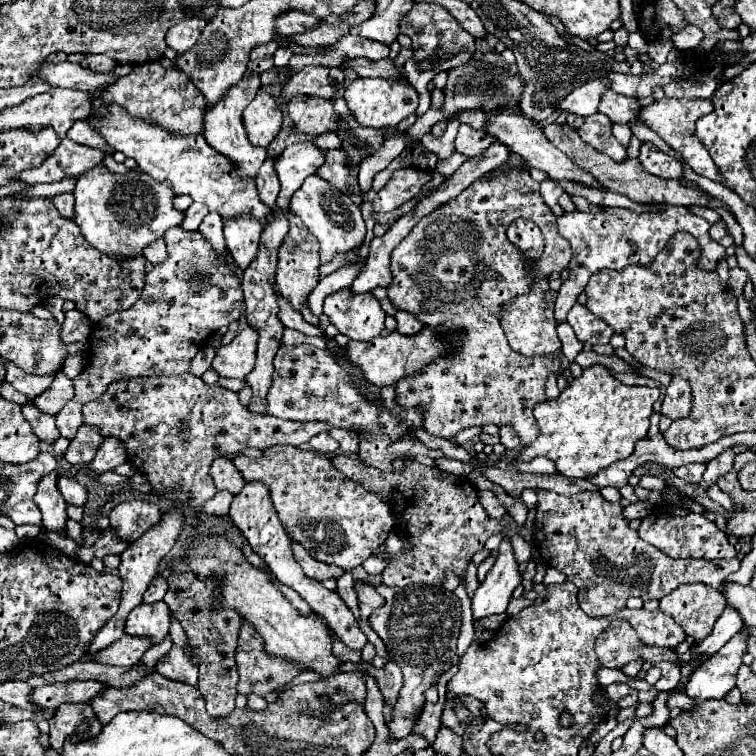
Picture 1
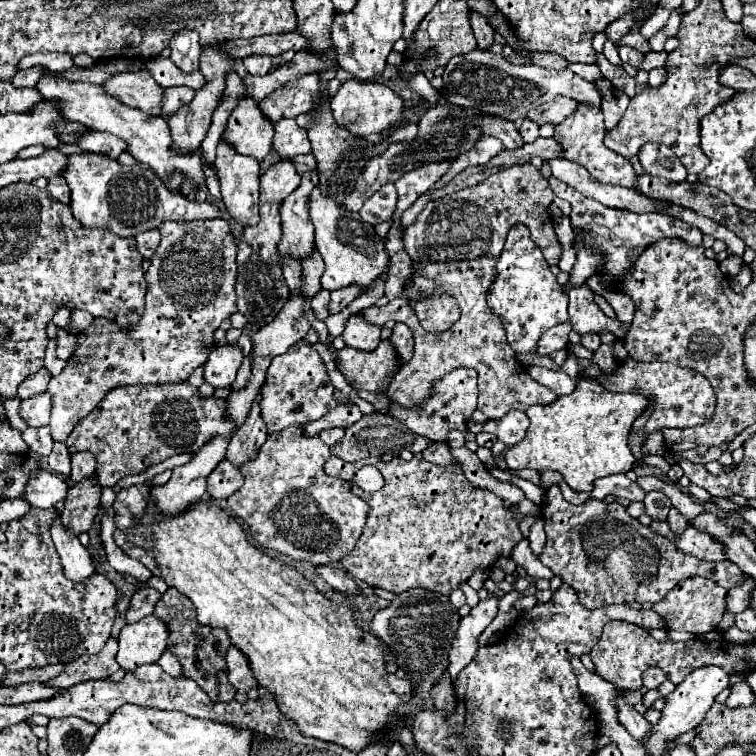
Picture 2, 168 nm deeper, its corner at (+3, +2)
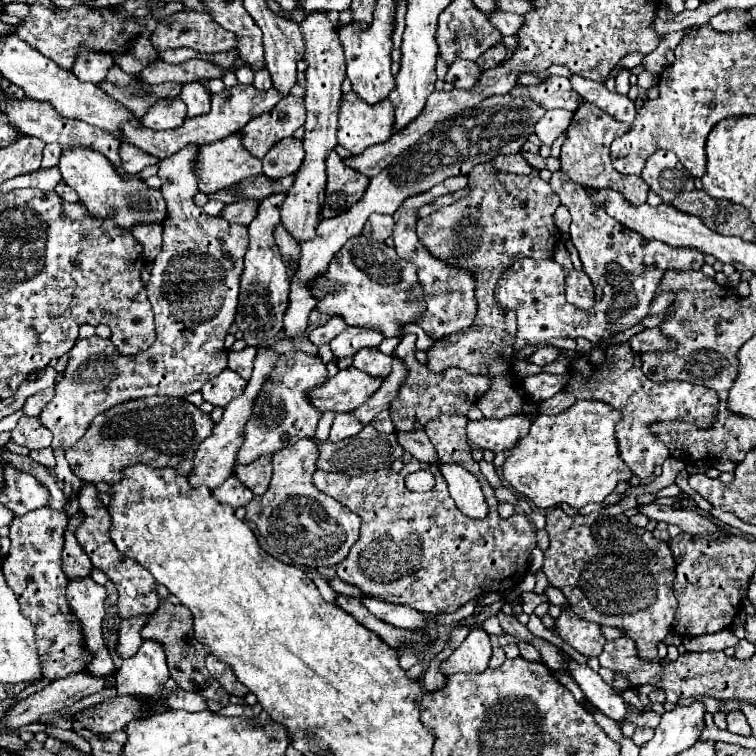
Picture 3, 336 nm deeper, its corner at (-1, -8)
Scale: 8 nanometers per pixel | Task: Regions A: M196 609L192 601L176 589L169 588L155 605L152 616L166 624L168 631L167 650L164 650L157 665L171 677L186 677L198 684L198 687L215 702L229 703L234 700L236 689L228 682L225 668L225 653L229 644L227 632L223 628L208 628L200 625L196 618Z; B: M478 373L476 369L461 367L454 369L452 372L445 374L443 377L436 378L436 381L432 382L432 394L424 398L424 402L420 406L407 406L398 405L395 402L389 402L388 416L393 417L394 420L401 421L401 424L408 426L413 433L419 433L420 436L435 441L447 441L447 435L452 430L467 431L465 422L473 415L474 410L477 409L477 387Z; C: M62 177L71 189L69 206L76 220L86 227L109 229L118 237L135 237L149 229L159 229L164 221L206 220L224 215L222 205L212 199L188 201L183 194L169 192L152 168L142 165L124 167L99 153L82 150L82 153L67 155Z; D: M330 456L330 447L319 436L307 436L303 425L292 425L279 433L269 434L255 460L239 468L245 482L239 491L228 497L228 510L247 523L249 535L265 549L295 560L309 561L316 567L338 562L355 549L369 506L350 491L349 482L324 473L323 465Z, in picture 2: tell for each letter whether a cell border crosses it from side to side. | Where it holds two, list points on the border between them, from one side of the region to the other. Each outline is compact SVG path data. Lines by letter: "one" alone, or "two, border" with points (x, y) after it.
A: two, border (167, 650), (179, 662), (182, 676)
B: one
C: one
D: one

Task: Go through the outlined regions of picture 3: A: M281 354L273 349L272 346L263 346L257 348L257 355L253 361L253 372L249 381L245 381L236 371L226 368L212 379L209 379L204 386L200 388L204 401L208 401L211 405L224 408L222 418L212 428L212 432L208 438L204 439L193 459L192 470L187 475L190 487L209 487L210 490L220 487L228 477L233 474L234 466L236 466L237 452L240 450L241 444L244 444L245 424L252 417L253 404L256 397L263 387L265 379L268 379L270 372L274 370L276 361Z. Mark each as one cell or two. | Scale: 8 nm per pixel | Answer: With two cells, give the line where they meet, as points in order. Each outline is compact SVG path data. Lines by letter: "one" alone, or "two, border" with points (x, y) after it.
A: two, border (247, 382), (241, 393), (225, 408)

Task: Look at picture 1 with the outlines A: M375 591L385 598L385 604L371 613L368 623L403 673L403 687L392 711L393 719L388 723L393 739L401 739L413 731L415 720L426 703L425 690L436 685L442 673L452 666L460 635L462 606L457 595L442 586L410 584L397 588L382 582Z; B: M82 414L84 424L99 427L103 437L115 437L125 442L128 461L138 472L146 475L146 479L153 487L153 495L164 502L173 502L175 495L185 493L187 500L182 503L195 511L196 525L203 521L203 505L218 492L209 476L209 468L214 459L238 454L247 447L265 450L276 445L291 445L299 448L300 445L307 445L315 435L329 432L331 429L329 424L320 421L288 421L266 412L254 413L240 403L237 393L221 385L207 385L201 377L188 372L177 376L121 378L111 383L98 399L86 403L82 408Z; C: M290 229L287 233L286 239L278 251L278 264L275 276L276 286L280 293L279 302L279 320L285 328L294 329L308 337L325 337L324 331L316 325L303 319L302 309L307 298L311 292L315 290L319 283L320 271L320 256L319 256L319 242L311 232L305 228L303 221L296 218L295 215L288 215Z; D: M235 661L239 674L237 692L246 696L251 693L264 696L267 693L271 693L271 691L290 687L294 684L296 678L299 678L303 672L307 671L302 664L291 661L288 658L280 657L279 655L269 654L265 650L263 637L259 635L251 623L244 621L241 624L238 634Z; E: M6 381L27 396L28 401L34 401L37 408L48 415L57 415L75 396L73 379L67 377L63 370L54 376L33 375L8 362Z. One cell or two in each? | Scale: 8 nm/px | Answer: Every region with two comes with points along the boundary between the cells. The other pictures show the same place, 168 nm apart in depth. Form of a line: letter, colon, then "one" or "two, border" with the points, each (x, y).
A: one
B: one
C: two, border (279, 297), (293, 309), (301, 312)
D: one
E: two, border (54, 376), (50, 385), (34, 400)

